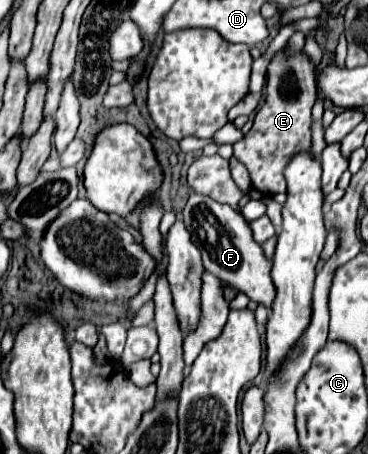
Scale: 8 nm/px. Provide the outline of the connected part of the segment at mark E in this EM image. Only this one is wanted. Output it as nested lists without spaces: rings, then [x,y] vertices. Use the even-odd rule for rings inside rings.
[[[287,49],[277,51],[275,57],[269,63],[269,69],[267,69],[267,97],[265,97],[265,103],[259,107],[251,131],[245,133],[245,137],[233,145],[235,159],[241,161],[247,167],[253,189],[257,189],[263,195],[285,193],[287,183],[285,183],[283,171],[285,171],[287,163],[297,153],[303,153],[303,151],[311,149],[311,125],[313,125],[311,107],[317,99],[317,75],[315,75],[315,71],[317,71],[317,65],[307,57],[305,51],[299,51],[295,55],[289,55]]]

